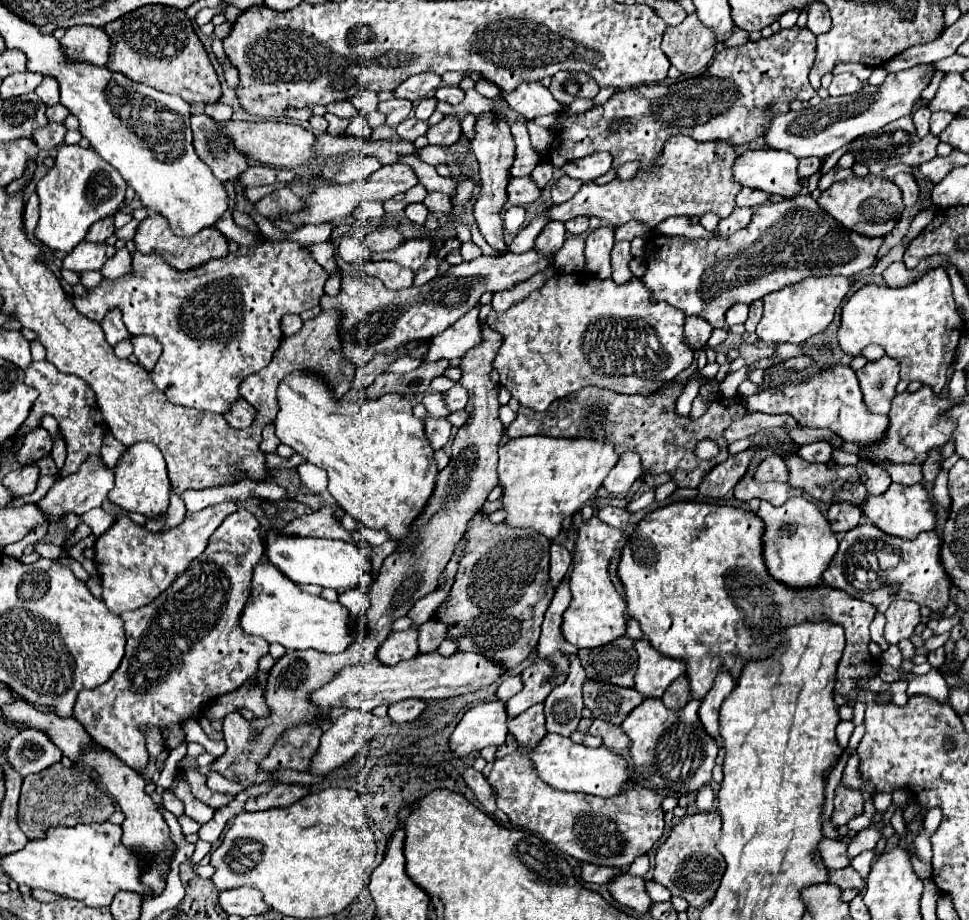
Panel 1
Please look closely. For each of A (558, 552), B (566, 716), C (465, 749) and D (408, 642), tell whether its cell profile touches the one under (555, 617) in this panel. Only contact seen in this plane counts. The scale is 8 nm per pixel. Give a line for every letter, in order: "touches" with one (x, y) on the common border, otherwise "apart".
A: touches (561, 581)
B: touches (568, 662)
C: apart
D: apart

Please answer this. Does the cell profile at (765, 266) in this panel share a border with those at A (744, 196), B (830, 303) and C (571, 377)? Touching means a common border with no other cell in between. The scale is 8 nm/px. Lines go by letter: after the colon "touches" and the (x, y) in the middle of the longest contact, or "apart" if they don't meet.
A: touches (761, 203)
B: touches (806, 278)
C: touches (661, 301)

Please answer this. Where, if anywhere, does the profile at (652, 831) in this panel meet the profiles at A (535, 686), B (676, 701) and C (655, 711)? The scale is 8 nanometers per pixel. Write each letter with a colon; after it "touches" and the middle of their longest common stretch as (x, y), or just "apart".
A: touches (526, 710)
B: apart
C: touches (652, 787)

